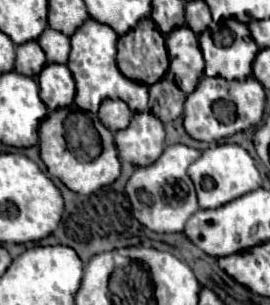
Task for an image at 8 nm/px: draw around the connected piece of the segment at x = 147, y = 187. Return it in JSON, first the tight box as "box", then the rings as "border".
{"box":[127,145,201,233],"border":[[[169,145],[165,147],[163,155],[147,165],[137,167],[135,173],[127,181],[127,195],[133,205],[133,215],[141,225],[155,233],[179,233],[183,231],[187,219],[199,209],[195,187],[187,175],[187,167],[199,157],[201,153],[197,149],[191,149],[187,145]]]}

